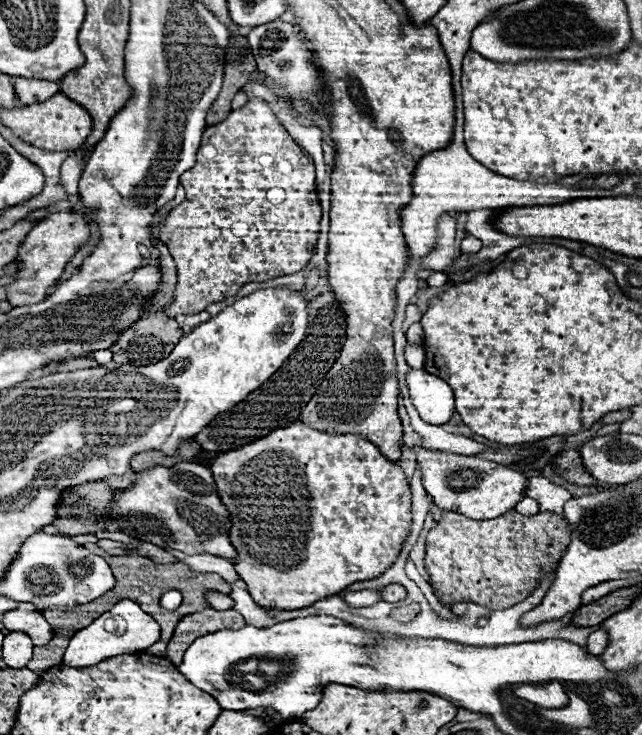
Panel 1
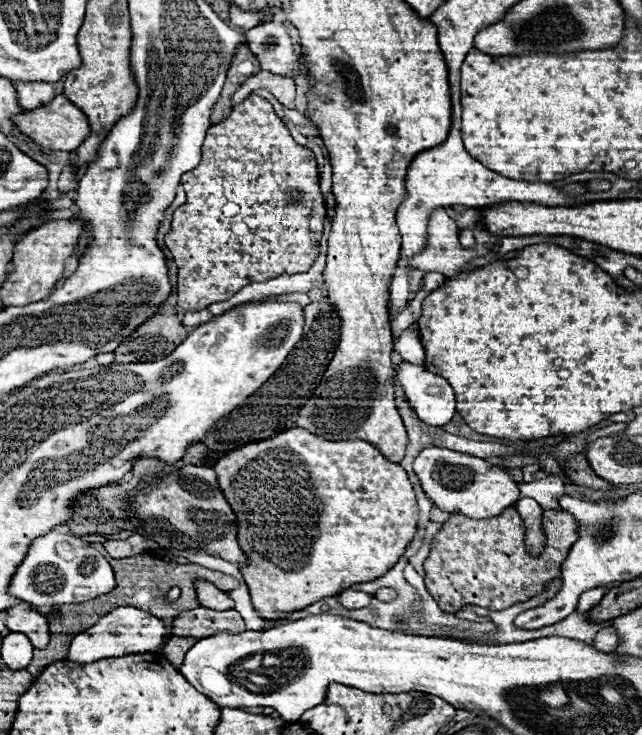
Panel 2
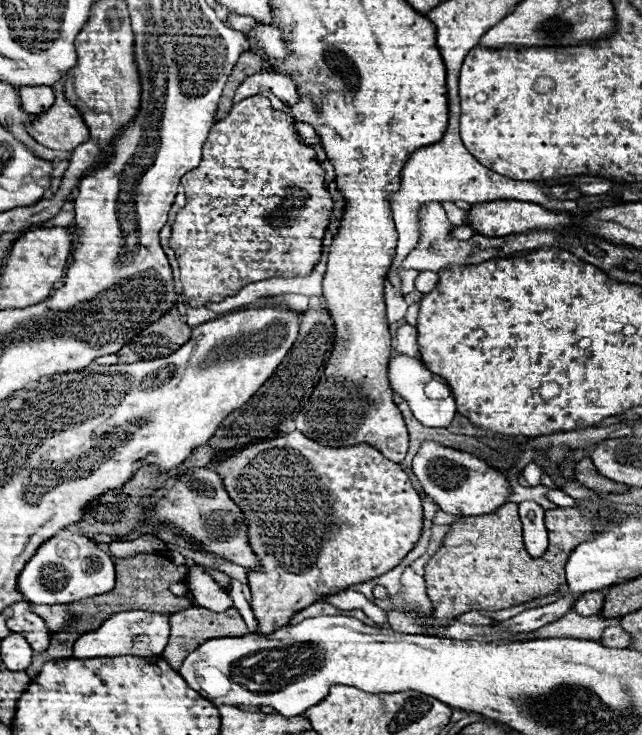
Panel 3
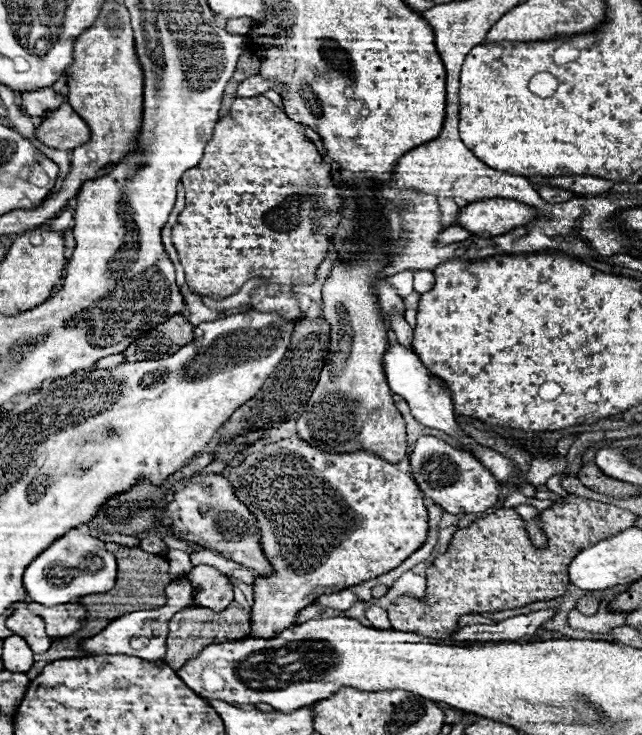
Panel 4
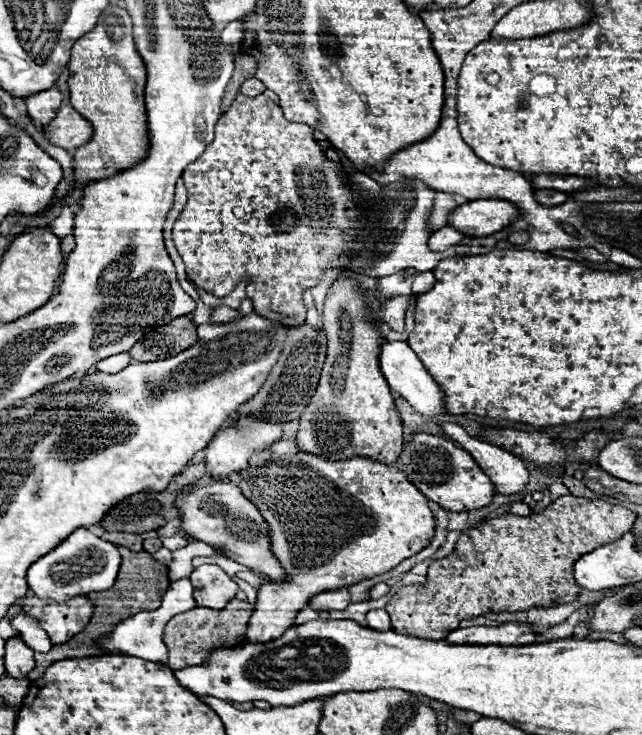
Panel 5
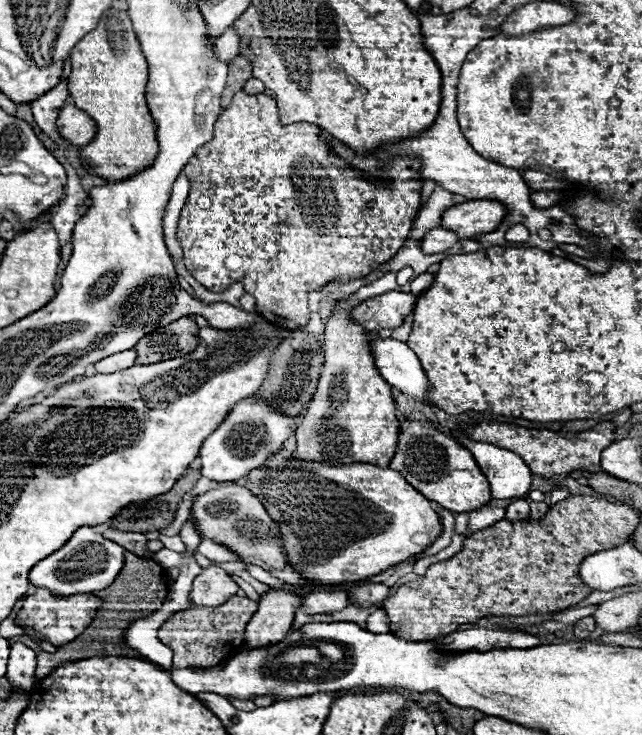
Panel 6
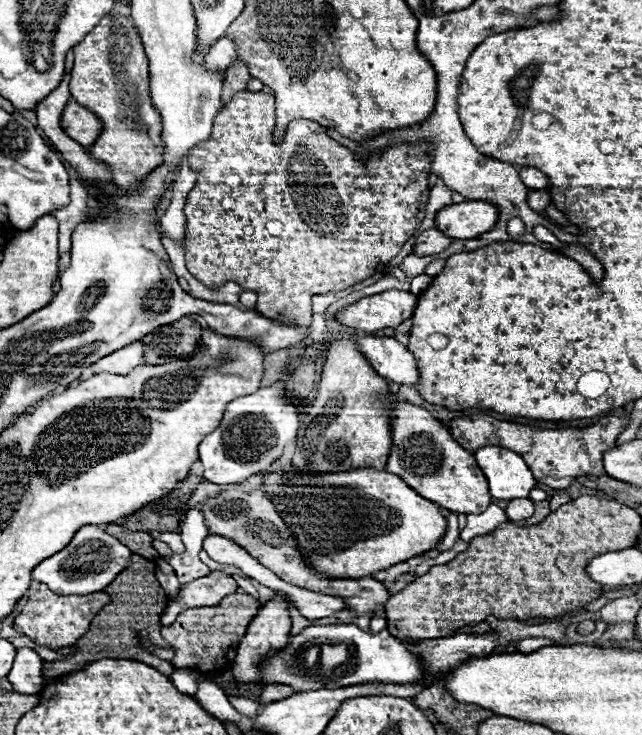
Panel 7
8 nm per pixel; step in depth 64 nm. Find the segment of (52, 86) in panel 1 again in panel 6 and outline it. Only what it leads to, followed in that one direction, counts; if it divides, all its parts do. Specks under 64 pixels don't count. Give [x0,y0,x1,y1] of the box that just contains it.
[30,80,70,150]

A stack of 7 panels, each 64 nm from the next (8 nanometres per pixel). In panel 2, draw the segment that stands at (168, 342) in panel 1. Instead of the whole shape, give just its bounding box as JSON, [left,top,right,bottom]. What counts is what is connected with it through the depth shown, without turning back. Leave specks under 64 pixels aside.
[114,256,186,364]

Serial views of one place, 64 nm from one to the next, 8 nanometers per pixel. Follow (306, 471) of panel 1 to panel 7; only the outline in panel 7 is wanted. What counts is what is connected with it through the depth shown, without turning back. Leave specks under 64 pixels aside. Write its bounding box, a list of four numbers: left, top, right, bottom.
[234,468,446,684]

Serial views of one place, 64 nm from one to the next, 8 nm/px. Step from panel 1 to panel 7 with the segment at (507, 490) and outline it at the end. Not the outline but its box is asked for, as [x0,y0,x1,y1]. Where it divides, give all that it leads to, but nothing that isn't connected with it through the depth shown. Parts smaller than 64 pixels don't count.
[386,402,492,514]

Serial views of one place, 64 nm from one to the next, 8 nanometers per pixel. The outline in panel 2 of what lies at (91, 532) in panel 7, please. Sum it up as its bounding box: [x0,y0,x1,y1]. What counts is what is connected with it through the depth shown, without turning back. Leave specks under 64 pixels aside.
[8,532,116,606]

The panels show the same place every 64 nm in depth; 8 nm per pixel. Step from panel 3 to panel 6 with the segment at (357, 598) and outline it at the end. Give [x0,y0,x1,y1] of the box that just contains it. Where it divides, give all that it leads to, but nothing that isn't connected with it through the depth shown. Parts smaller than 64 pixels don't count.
[302,590,348,614]

